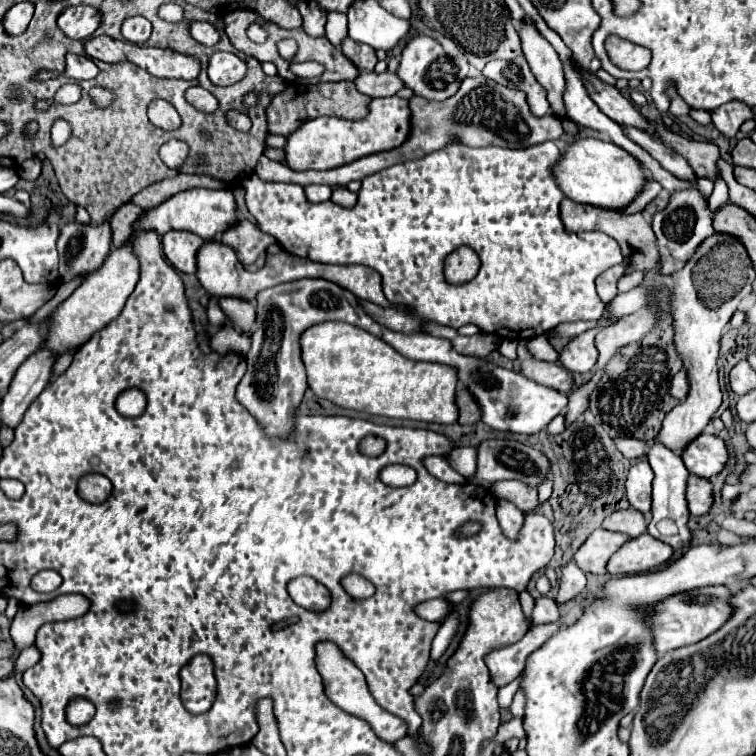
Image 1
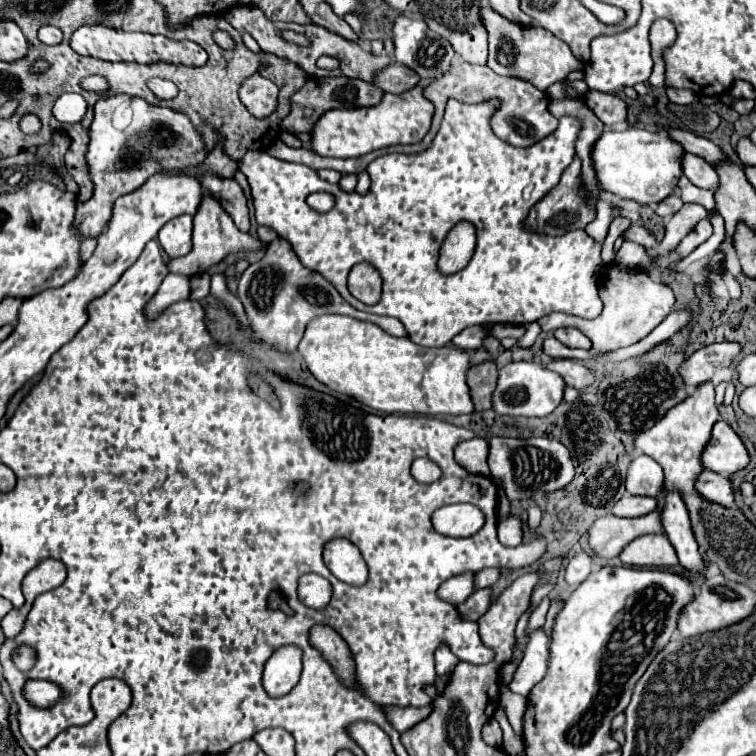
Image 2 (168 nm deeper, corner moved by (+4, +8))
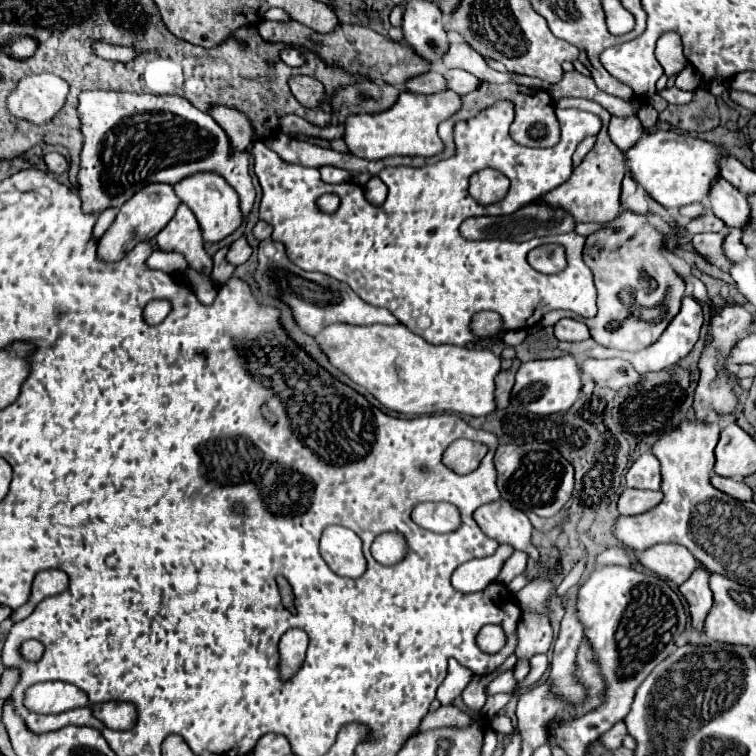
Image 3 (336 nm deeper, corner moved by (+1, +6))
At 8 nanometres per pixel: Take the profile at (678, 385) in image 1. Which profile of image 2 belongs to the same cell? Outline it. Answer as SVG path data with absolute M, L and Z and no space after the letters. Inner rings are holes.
M717 342L697 350L691 358L687 358L679 368L679 374L683 374L683 382L687 386L699 386L711 380L717 370L731 366L739 356L739 342Z

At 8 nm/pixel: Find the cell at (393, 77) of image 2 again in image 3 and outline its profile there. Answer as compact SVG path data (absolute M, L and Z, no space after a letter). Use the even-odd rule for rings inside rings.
M432 70L432 72L424 72L422 76L410 78L404 84L404 88L414 94L436 94L436 92L446 90L446 80L438 72Z

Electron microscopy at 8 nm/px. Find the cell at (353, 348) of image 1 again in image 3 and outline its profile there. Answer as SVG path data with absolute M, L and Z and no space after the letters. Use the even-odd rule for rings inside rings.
M336 322L316 336L316 344L334 368L346 374L354 384L366 388L388 410L408 416L438 412L486 416L494 410L494 376L500 370L500 358L490 350L450 344L432 346L402 324L352 326Z

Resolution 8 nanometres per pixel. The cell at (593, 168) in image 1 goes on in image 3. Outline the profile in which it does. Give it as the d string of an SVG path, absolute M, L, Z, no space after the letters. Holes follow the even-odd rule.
M646 132L630 152L624 152L624 164L638 186L664 208L680 208L690 202L702 202L708 196L712 180L718 176L718 156L726 154L724 148L710 142L690 138L678 132Z

